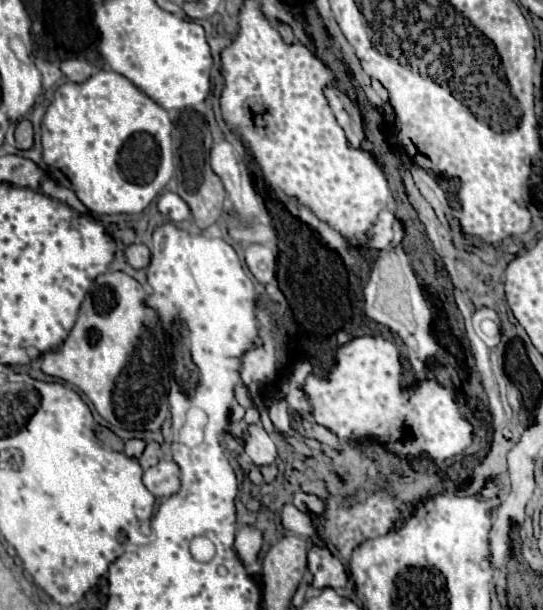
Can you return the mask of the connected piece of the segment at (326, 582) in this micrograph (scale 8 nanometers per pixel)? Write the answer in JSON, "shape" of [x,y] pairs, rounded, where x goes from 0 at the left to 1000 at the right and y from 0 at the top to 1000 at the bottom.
{"shape":[[[575,895],[567,905],[567,934],[575,938],[578,964],[634,964],[641,941],[630,921],[604,902],[589,895]]]}

